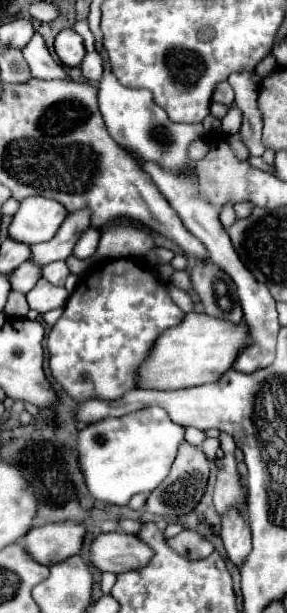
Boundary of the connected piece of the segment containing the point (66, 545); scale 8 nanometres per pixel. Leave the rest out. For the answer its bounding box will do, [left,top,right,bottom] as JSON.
[21,522,85,566]

